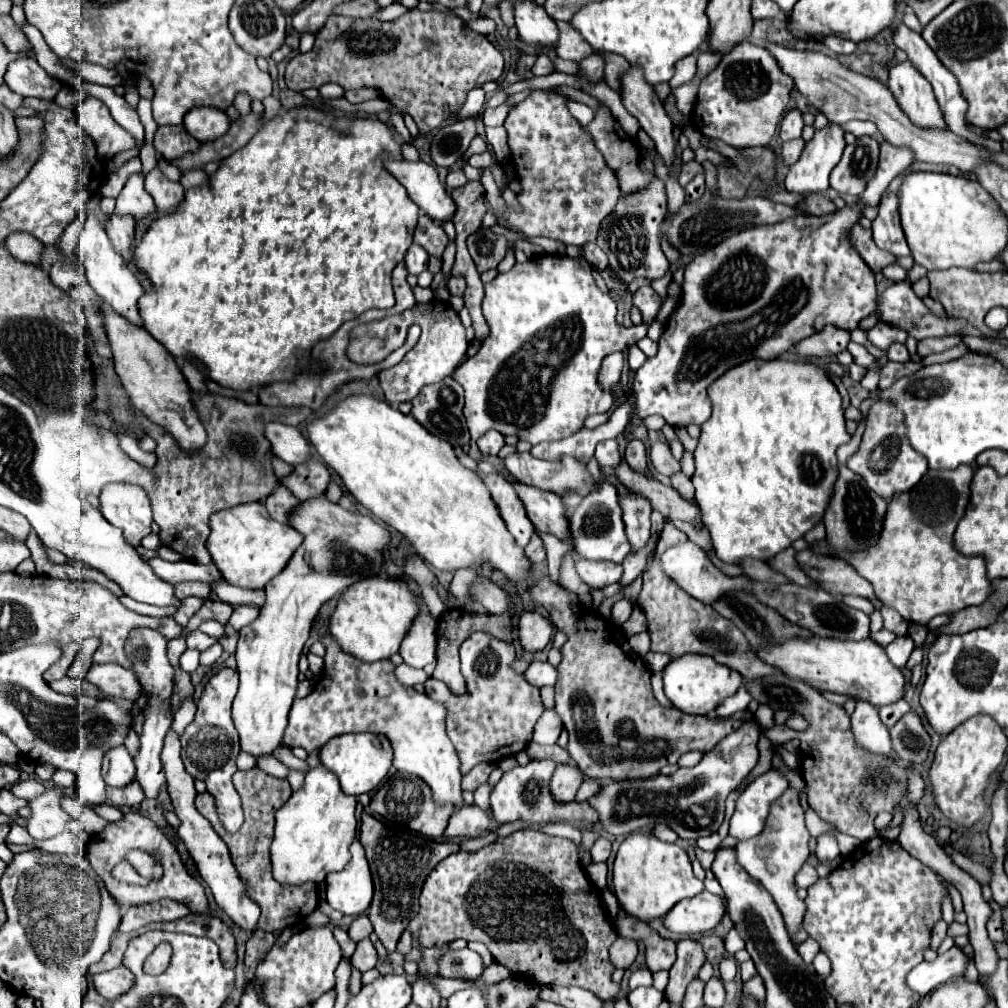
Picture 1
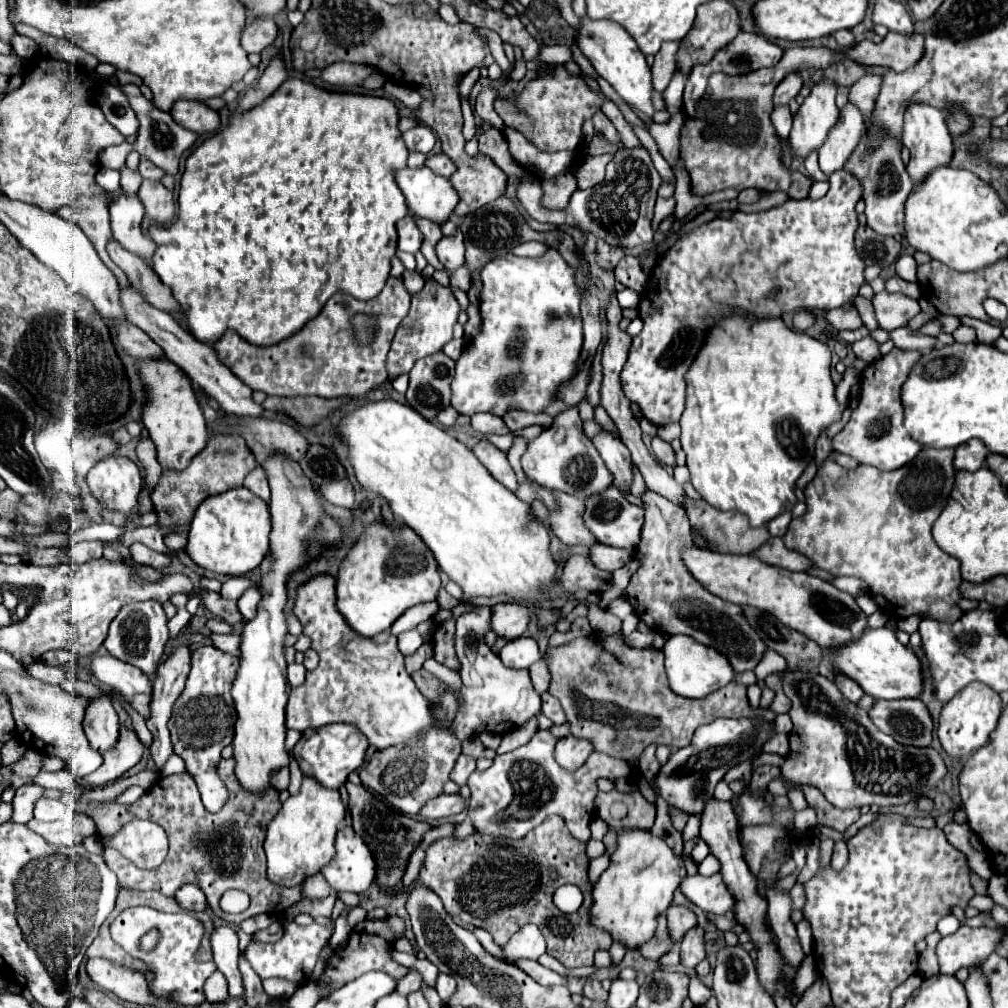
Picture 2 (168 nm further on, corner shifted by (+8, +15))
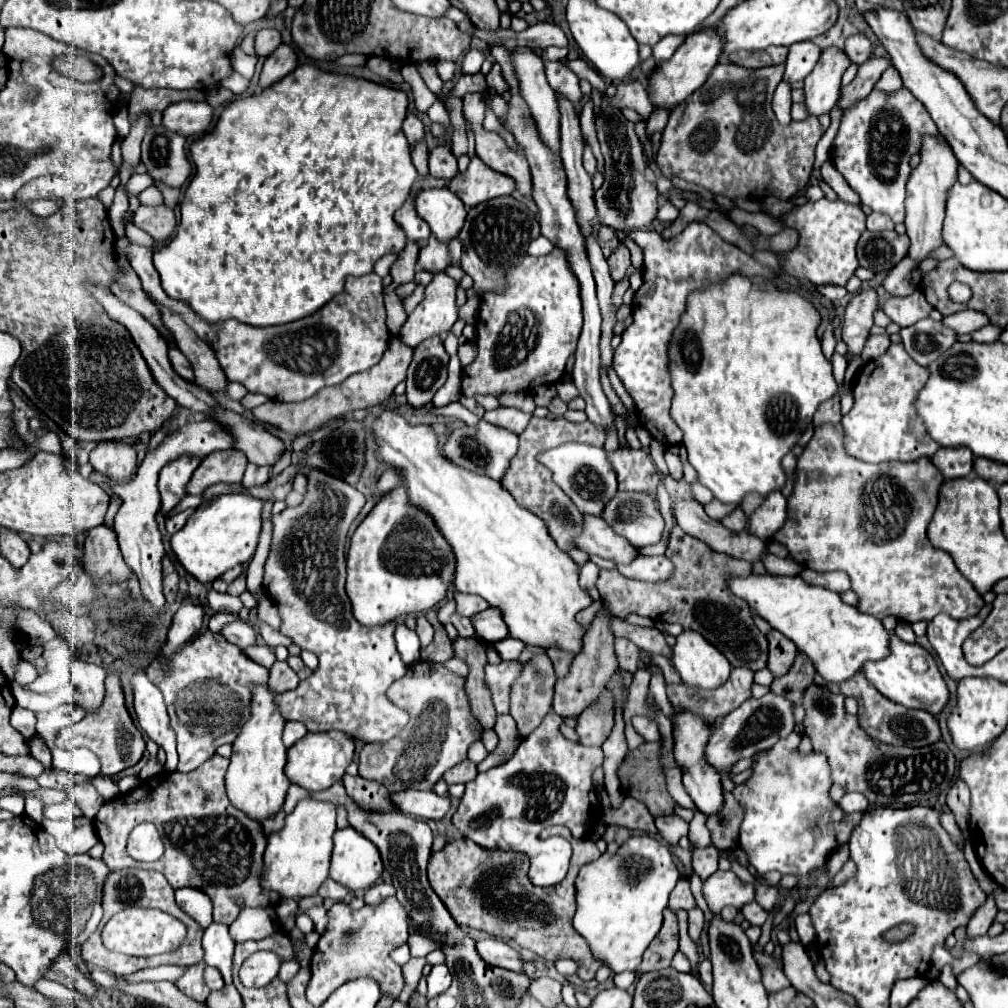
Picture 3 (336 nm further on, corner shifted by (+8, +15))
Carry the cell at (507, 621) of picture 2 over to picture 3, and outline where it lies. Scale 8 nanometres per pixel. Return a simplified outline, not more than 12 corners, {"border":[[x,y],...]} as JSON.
{"border":[[493,607],[471,617],[473,629],[487,643],[509,635]]}

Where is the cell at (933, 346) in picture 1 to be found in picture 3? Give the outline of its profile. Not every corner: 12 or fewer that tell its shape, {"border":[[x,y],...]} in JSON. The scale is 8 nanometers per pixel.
{"border":[[965,309],[945,317],[947,327],[961,333],[989,325],[981,311]]}

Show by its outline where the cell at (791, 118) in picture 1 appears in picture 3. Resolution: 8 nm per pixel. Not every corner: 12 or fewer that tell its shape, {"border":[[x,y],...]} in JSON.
{"border":[[813,41],[789,47],[785,81],[803,81],[819,61]]}

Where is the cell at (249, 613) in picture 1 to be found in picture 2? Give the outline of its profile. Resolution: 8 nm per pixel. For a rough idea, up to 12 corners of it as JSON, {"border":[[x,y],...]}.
{"border":[[247,577],[223,583],[221,597],[237,601],[251,583]]}

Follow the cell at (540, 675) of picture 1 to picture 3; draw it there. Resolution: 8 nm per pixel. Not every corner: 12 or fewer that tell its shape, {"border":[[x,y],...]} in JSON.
{"border":[[505,637],[493,647],[499,657],[513,661],[525,649],[523,641]]}

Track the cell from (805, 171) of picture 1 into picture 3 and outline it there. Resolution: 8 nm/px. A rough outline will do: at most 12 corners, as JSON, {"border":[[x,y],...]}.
{"border":[[827,47],[805,77],[811,115],[833,109],[841,75],[851,65],[845,51]]}

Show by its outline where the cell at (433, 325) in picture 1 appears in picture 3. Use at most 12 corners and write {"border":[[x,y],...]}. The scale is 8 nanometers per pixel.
{"border":[[435,273],[401,327],[405,345],[449,331],[457,281]]}

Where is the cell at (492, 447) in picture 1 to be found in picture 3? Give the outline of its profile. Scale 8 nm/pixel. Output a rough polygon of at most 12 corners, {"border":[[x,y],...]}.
{"border":[[515,407],[485,411],[483,419],[511,429],[525,431],[531,415]]}

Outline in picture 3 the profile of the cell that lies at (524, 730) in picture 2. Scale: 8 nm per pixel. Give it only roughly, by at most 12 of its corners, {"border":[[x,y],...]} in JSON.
{"border":[[535,653],[511,687],[511,717],[527,737],[551,711],[557,677]]}

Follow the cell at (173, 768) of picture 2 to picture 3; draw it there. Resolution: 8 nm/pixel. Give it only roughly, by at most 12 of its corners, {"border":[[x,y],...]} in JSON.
{"border":[[143,671],[133,677],[141,729],[177,769],[175,731],[159,689]]}

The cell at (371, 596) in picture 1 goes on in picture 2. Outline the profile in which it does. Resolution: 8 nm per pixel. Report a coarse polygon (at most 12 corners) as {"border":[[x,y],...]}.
{"border":[[383,523],[339,565],[335,605],[355,633],[389,631],[433,601],[439,569]]}

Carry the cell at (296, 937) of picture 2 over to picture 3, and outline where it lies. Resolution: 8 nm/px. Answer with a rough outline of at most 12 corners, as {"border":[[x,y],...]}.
{"border":[[253,953],[241,965],[245,987],[265,987],[275,979],[281,959]]}

